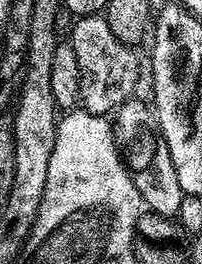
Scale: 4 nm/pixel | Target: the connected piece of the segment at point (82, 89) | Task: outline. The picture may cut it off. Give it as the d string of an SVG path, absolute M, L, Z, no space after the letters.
M105 16L80 17L73 22L68 43L76 53L80 69L79 102L88 113L110 115L118 110L125 101L134 97L138 78L139 54L131 46L120 43L108 27Z

